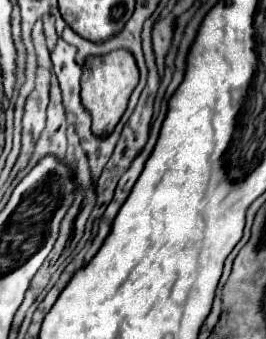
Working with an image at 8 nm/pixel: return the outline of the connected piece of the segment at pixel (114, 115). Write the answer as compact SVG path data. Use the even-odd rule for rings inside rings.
M116 49L106 55L92 55L82 65L82 103L92 115L94 135L106 137L114 131L126 111L130 93L138 85L138 65L128 49Z

